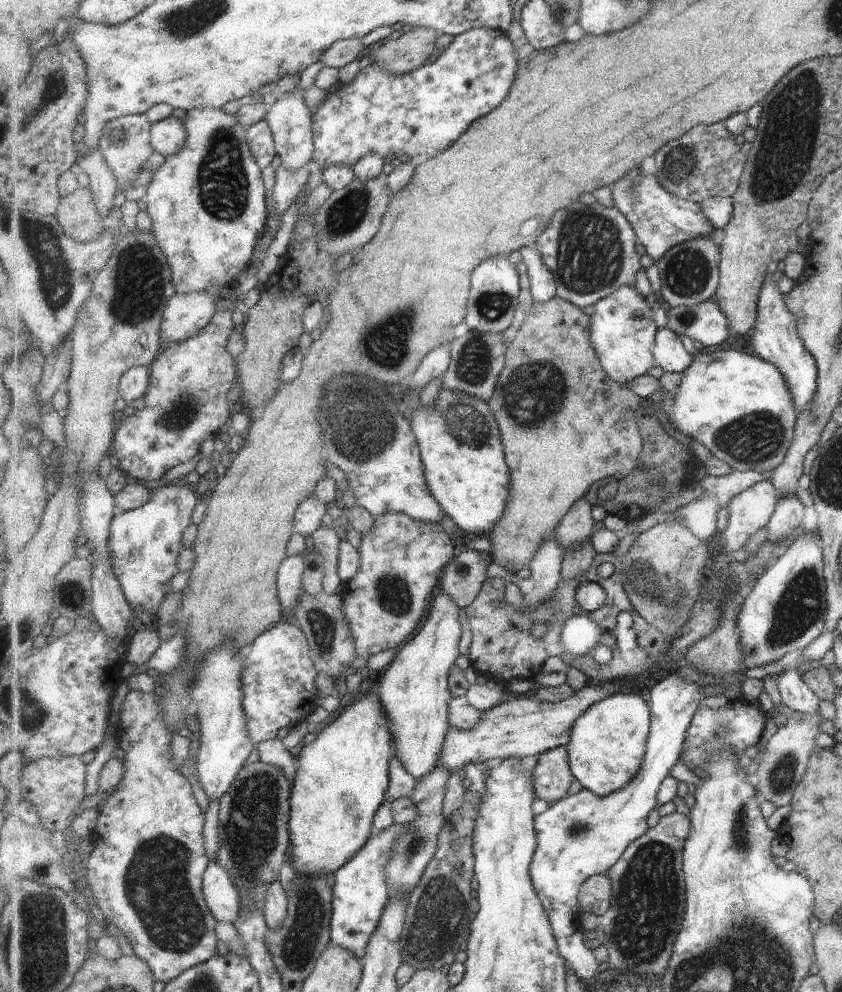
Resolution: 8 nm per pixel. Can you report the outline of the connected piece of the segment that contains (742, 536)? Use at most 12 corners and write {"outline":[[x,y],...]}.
{"outline":[[758,482],[728,505],[720,553],[743,549],[767,527],[780,492]]}

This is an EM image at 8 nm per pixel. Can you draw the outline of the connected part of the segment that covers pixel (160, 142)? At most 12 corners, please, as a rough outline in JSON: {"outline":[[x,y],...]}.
{"outline":[[169,116],[152,123],[153,148],[166,157],[181,152],[187,124]]}

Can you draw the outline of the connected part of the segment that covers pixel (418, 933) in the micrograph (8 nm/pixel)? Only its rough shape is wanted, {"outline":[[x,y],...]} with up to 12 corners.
{"outline":[[490,769],[408,898],[400,947],[416,971],[452,965],[472,934],[473,843]]}

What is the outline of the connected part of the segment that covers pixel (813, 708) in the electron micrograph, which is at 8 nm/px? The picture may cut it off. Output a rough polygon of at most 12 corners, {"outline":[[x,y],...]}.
{"outline":[[797,669],[778,678],[783,708],[819,714],[820,703]]}

